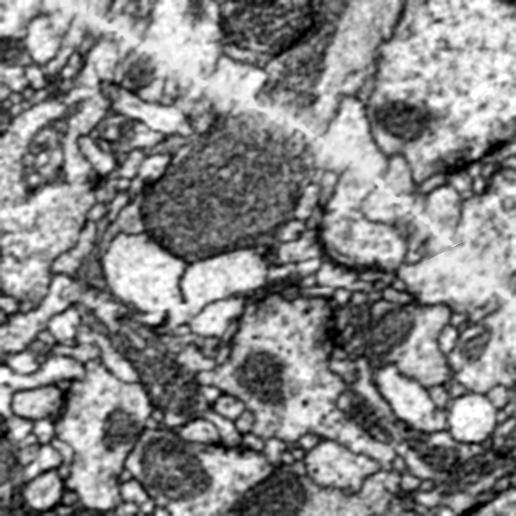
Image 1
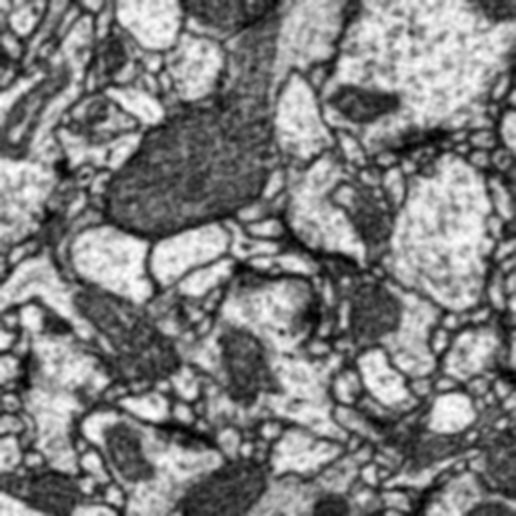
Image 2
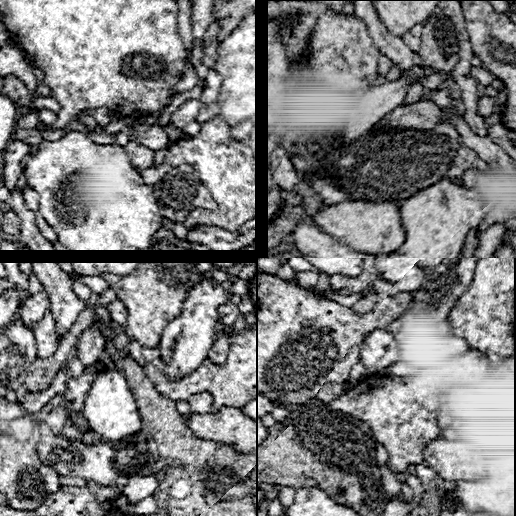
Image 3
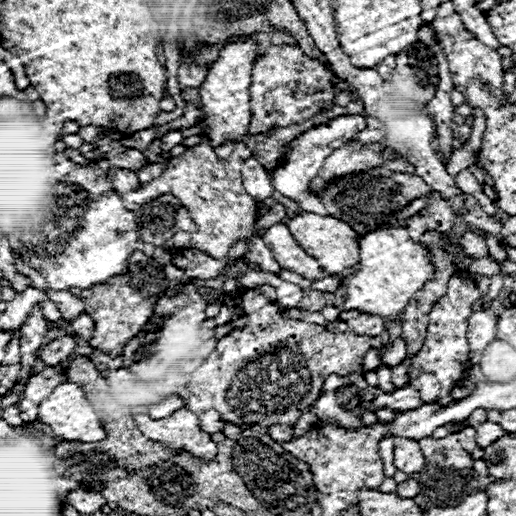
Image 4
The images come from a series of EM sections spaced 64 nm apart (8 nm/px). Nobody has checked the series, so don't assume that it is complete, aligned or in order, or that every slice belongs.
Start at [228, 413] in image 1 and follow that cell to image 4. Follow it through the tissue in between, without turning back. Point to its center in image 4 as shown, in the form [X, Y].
[339, 402]

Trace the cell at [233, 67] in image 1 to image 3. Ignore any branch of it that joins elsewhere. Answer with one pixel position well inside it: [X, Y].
[344, 54]

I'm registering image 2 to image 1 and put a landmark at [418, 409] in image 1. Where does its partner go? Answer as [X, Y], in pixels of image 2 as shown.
[399, 401]

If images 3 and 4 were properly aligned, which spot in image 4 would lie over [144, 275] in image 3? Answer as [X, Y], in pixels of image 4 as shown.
[118, 292]

